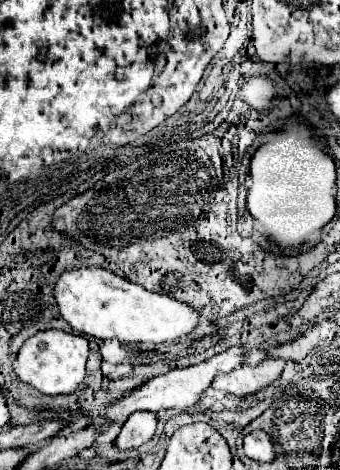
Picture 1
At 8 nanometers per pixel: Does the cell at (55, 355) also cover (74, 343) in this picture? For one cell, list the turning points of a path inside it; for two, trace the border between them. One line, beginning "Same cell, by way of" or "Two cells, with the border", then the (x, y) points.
Same cell, by way of (65, 351)

